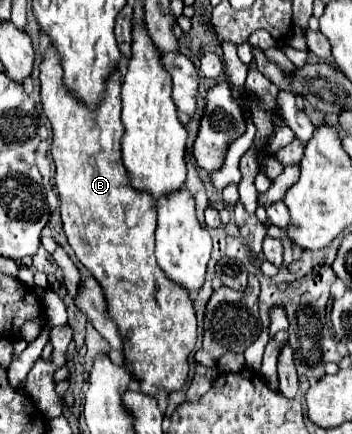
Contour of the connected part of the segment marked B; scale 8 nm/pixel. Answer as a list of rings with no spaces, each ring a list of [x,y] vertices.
[[[49,45],[47,47],[47,55],[41,63],[41,103],[43,103],[43,111],[53,127],[53,161],[55,161],[55,185],[59,189],[59,199],[61,199],[61,219],[63,219],[63,231],[69,239],[69,245],[71,249],[75,251],[75,257],[91,271],[91,275],[97,279],[97,283],[103,287],[103,295],[105,295],[105,301],[107,301],[107,313],[109,317],[113,319],[113,323],[117,325],[119,333],[123,335],[123,355],[125,355],[125,365],[127,369],[131,371],[133,379],[139,381],[139,391],[149,395],[149,397],[159,397],[159,393],[173,393],[173,391],[179,391],[185,387],[187,383],[187,375],[189,375],[189,353],[193,351],[195,347],[195,341],[197,341],[197,321],[195,321],[195,311],[193,311],[193,301],[189,299],[189,293],[185,293],[185,289],[177,287],[175,283],[171,283],[165,273],[159,269],[157,265],[156,257],[153,255],[155,251],[155,229],[157,225],[157,209],[155,209],[155,201],[151,199],[147,193],[139,193],[135,191],[131,185],[129,185],[129,179],[127,179],[127,171],[123,167],[123,161],[121,161],[121,137],[123,137],[123,125],[121,125],[121,83],[119,83],[119,71],[113,73],[113,77],[109,79],[107,83],[107,93],[105,93],[105,99],[103,103],[99,105],[97,111],[89,111],[83,107],[83,103],[79,103],[77,99],[73,99],[71,95],[67,95],[67,91],[63,89],[63,83],[61,83],[61,65],[59,65],[59,55],[57,51]]]

